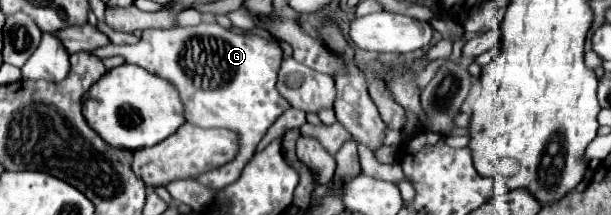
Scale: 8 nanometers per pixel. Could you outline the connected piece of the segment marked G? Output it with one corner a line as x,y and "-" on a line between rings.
200,23
196,27
174,27
174,29
146,29
140,37
140,41
136,45
106,45
106,47
98,47
92,51
92,55
98,55
100,59
104,57
112,57
112,55
120,55
124,57
128,63
134,63
138,67
146,67
150,73
156,73
168,81
172,81
176,85
176,89
180,91
182,101
186,103
186,121
198,127
226,127
238,133
240,137
240,151
238,155
228,163
222,165
214,171
202,173
196,177
196,181
204,187
210,189
224,189
226,185
234,183
244,165
250,161
250,157
254,155
256,145
260,143
260,139
266,135
268,127
290,107
286,103
286,99
282,99
282,95
278,95
276,89
276,77
280,71
280,63
282,63
282,47
272,39
272,37
260,37
256,33
246,33
240,35
232,29
224,29
218,23
214,25
206,25

